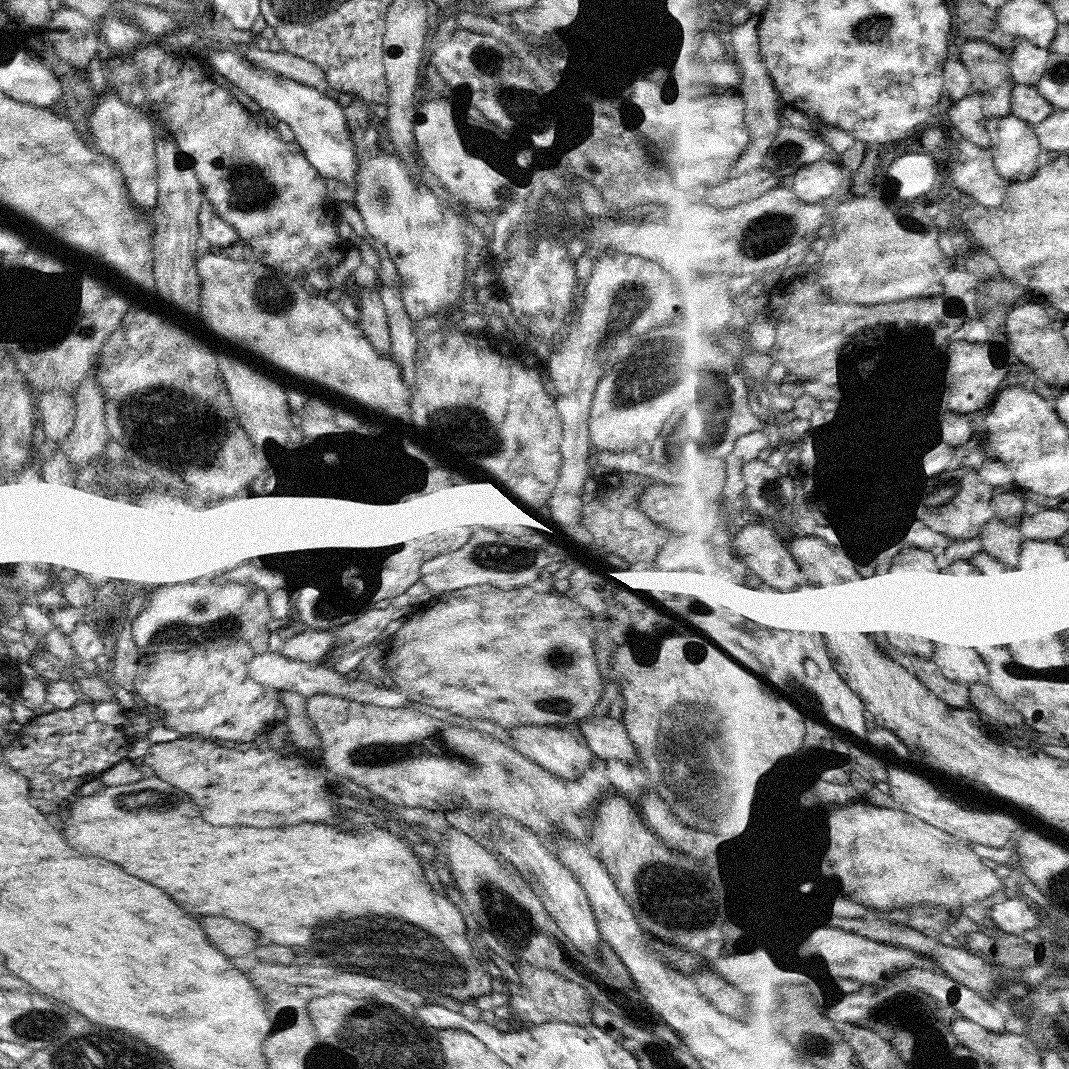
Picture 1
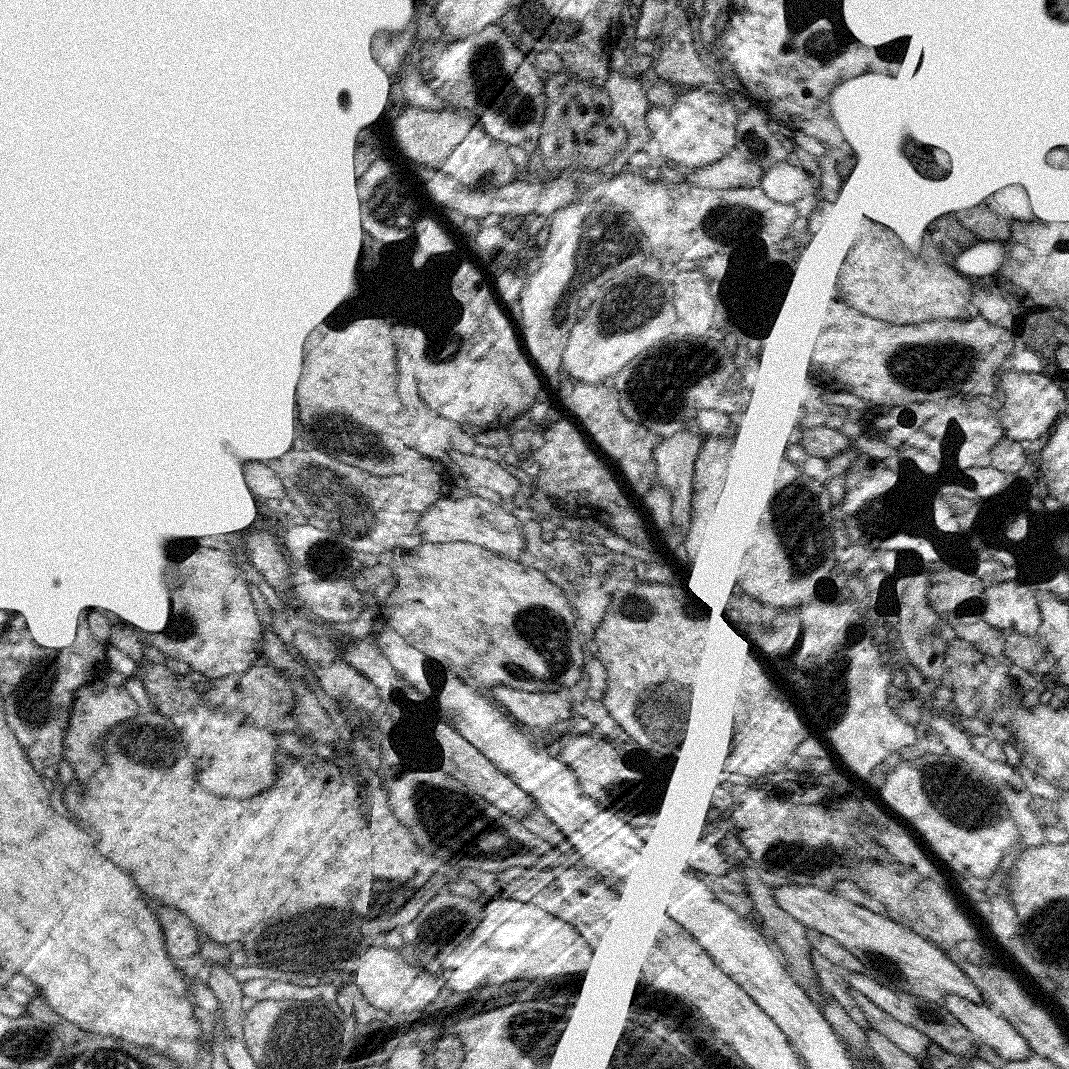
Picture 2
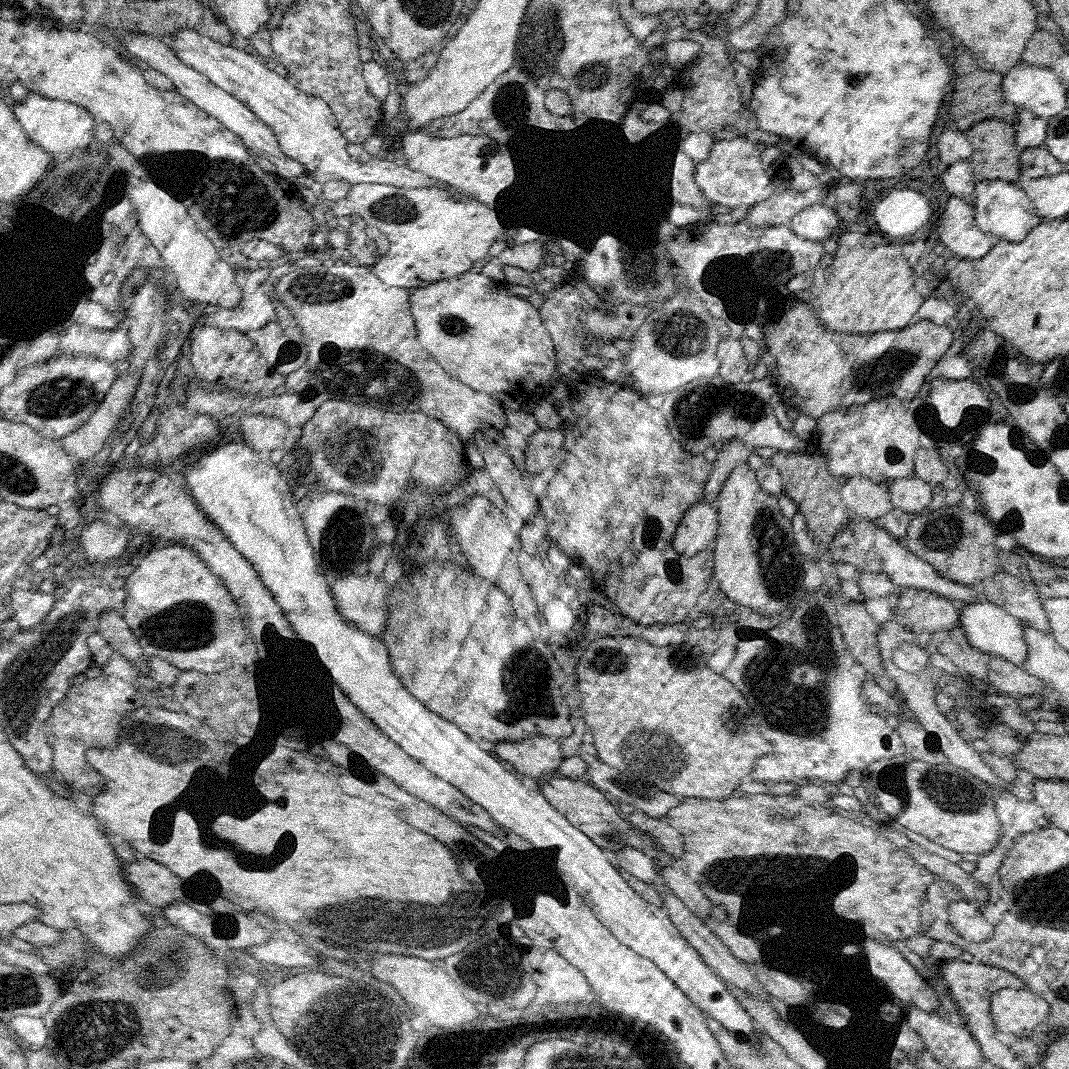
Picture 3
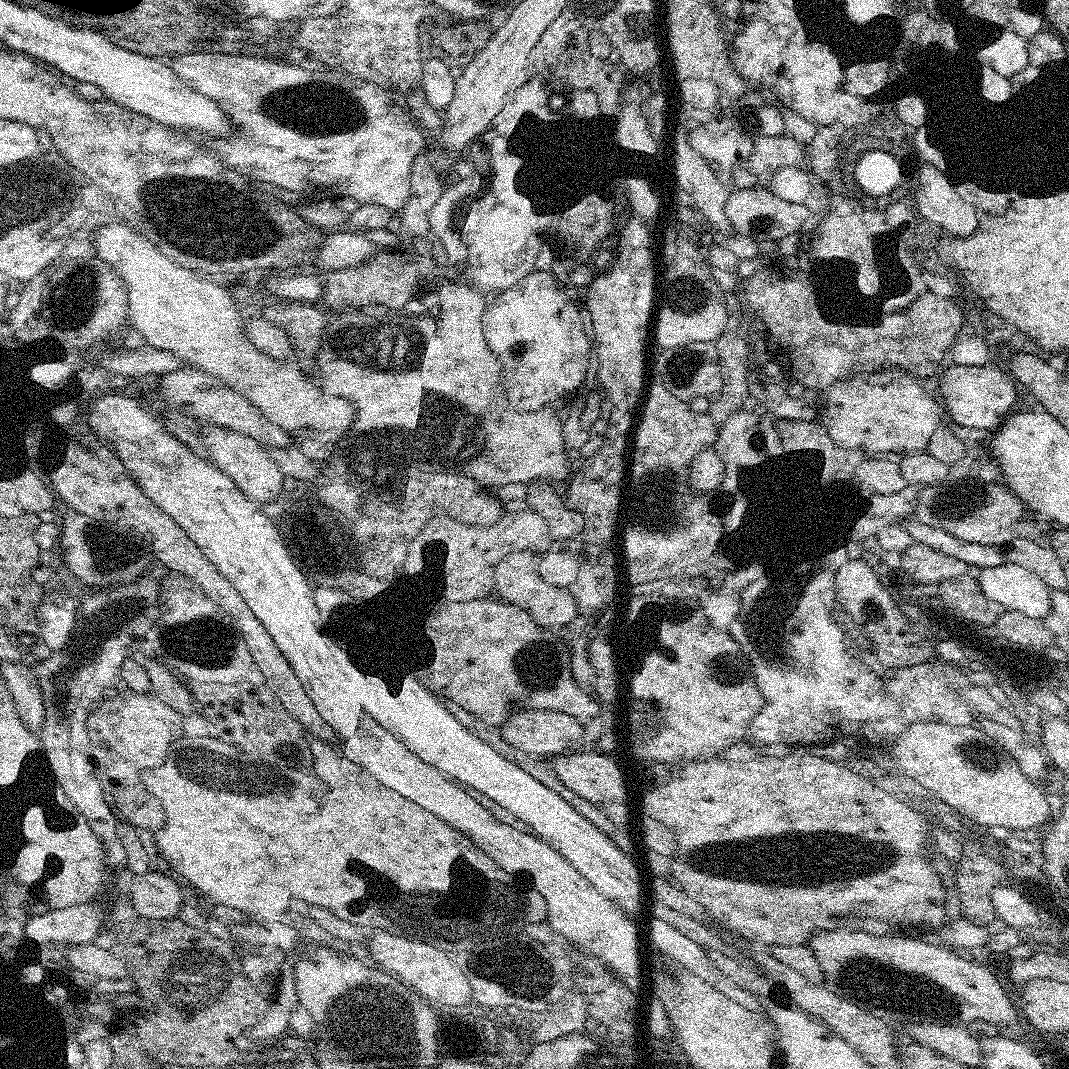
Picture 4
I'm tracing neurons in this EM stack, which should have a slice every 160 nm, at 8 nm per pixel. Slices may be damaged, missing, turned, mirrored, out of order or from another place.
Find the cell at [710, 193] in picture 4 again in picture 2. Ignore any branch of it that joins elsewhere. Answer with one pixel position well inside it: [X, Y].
[629, 103]

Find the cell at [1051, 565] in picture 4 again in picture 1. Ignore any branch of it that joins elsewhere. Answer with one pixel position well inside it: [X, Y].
[1004, 541]

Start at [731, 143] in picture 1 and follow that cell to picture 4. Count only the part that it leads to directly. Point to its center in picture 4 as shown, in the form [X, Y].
[718, 140]

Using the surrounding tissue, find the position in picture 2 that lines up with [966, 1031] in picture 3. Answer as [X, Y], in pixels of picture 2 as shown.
[1033, 1039]

